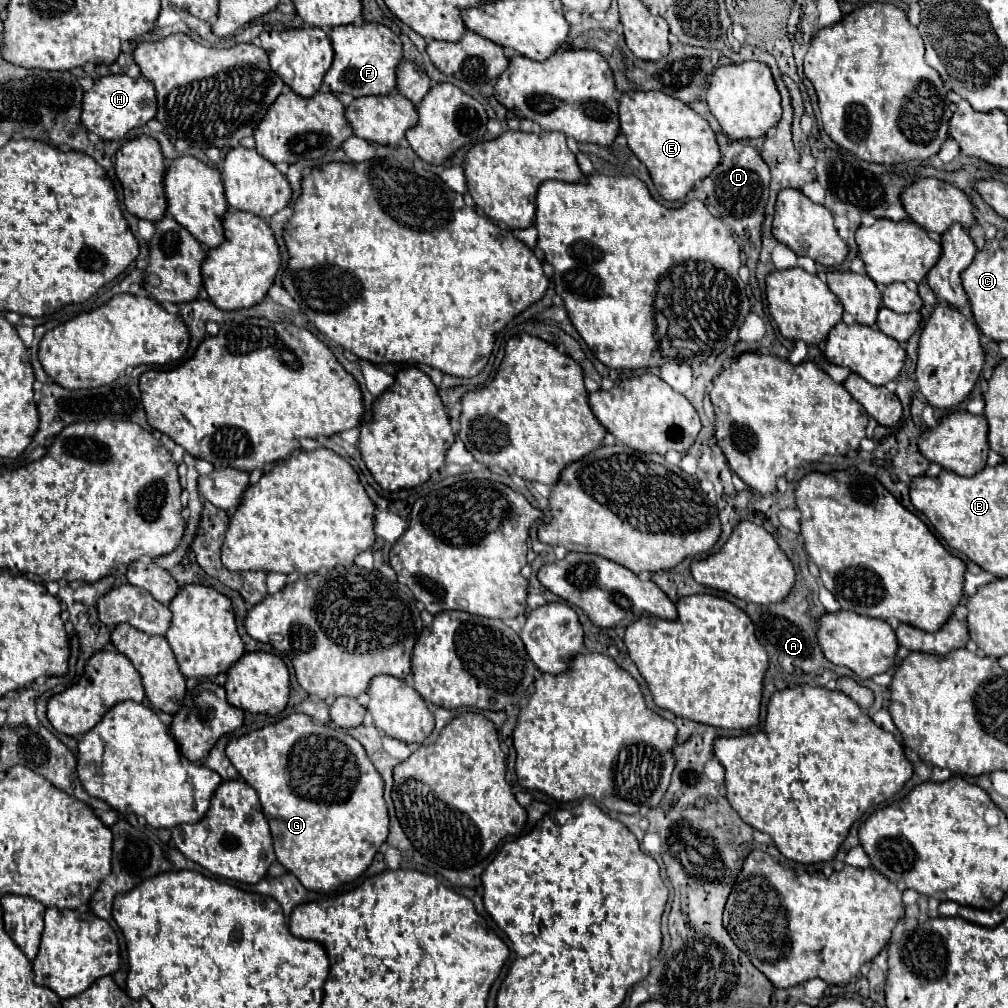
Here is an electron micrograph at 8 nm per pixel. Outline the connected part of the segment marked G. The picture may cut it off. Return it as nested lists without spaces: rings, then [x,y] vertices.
[[[288,714],[286,718],[282,718],[276,724],[270,724],[266,728],[262,728],[262,730],[256,730],[256,732],[250,732],[250,734],[230,740],[230,744],[226,746],[226,756],[230,758],[230,762],[234,764],[234,768],[240,772],[240,776],[258,792],[260,804],[262,804],[264,814],[268,816],[268,822],[270,822],[270,830],[272,830],[272,838],[274,838],[274,850],[276,850],[278,862],[289,873],[296,876],[302,882],[304,888],[314,890],[314,892],[336,892],[340,886],[354,882],[372,864],[372,860],[378,854],[380,846],[386,842],[388,828],[390,828],[390,818],[388,818],[388,808],[386,808],[386,802],[384,802],[384,780],[382,780],[380,772],[376,770],[376,766],[366,756],[364,746],[356,738],[352,738],[350,734],[346,734],[342,728],[316,724],[306,714]]]

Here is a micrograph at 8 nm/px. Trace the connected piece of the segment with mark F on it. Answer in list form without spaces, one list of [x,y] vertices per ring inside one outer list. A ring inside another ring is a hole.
[[[362,22],[334,28],[330,34],[334,48],[332,68],[324,76],[324,84],[336,92],[348,92],[354,98],[360,96],[380,96],[396,90],[396,68],[402,62],[402,42],[384,24]]]

